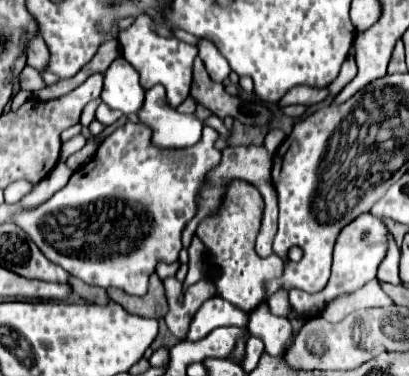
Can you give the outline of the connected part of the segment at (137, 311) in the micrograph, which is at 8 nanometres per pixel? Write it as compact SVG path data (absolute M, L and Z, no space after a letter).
M151 275L149 281L149 291L145 297L131 297L123 293L121 289L109 289L109 297L119 303L127 313L147 317L147 319L161 319L167 313L167 297L163 283L157 275Z

